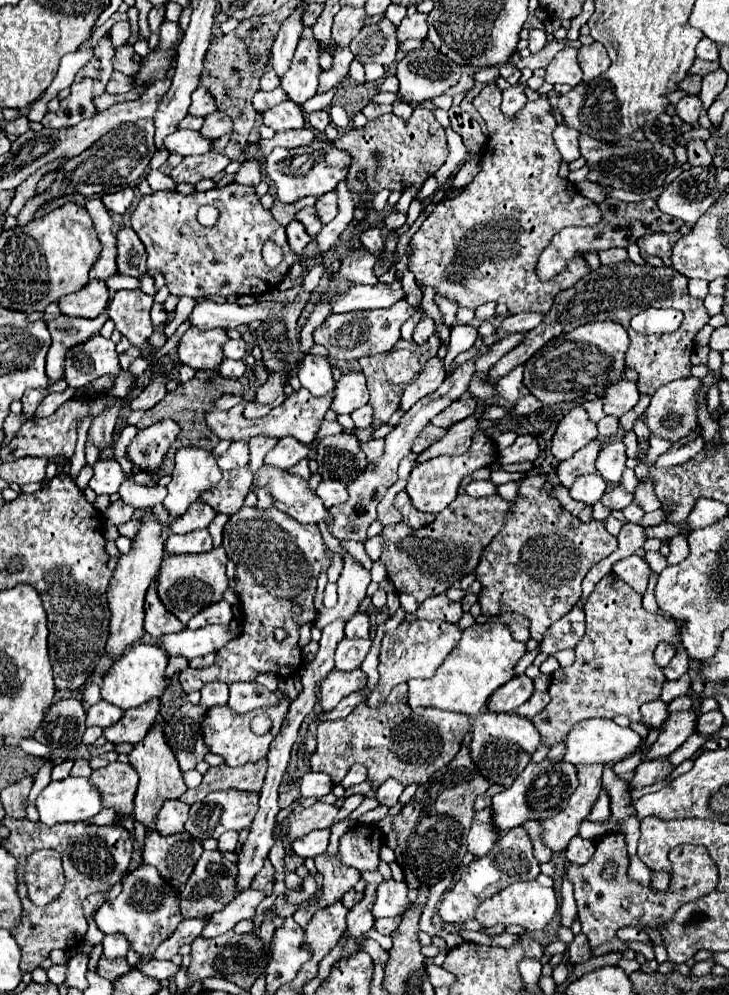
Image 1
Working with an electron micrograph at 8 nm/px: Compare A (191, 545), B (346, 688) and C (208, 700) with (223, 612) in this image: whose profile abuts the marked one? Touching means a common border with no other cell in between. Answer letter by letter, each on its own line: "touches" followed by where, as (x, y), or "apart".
A: apart
B: apart
C: apart

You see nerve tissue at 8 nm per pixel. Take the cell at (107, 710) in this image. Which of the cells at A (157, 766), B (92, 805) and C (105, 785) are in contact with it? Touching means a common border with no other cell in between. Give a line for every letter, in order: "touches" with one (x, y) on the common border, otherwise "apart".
A: apart
B: apart
C: apart

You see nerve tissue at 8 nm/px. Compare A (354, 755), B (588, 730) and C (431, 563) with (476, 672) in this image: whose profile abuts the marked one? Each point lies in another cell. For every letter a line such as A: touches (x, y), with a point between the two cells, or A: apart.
A: touches (456, 712)
B: apart
C: apart

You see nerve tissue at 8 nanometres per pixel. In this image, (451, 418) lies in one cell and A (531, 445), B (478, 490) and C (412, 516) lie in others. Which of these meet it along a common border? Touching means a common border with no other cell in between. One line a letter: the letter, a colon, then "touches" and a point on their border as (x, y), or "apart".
A: apart
B: apart
C: apart

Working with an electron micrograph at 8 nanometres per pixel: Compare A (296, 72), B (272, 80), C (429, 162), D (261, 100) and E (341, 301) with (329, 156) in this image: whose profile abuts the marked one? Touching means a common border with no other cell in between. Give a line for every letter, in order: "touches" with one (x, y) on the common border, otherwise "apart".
A: apart
B: apart
C: touches (347, 153)
D: apart
E: apart

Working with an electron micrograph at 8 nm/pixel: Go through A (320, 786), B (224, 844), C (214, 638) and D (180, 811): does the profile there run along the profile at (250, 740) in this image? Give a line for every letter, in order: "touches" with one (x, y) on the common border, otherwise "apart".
A: apart
B: apart
C: apart
D: apart

